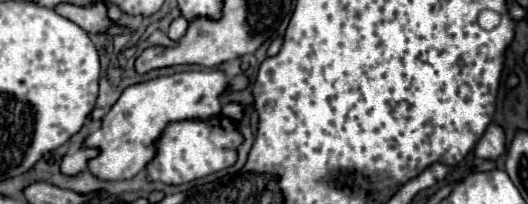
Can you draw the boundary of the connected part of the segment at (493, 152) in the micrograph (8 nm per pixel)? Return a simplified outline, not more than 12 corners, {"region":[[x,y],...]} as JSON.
{"region":[[491,123],[475,145],[479,159],[495,161],[505,151],[505,133]]}

